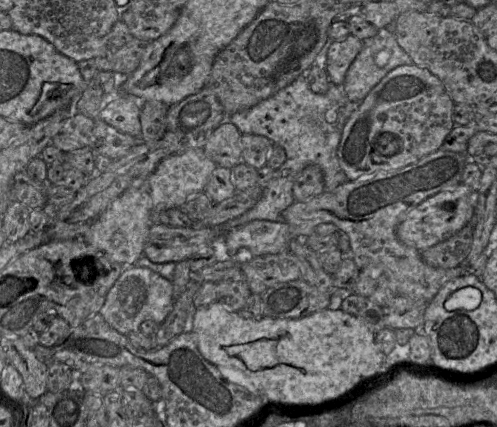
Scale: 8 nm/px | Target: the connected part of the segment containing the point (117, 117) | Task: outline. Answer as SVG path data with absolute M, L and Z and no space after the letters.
M121 95L101 109L97 119L118 131L141 138L140 112L145 100L133 95Z

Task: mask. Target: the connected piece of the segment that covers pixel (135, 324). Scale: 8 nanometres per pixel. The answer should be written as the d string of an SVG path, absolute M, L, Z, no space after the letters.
M125 267L109 290L104 305L99 311L105 321L116 331L128 335L140 329L146 319L161 324L172 311L175 302L173 283L146 267Z

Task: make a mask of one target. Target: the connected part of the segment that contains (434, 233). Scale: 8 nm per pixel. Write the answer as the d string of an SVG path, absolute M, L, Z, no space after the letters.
M467 185L457 186L441 191L412 208L396 229L398 239L416 250L426 250L457 233L466 224L473 222L476 193Z

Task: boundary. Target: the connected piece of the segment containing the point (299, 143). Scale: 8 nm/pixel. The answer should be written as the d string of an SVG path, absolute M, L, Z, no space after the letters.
M302 74L267 99L227 118L237 126L241 134L259 134L270 139L273 144L282 146L286 152L286 160L274 170L272 178L262 188L261 198L251 209L219 226L214 226L218 234L226 234L254 220L283 221L282 212L295 202L294 182L308 165L317 165L322 170L325 191L332 191L348 181L337 158L337 148L345 124L337 121L337 113L348 101L342 86L331 83L324 94L314 93Z

